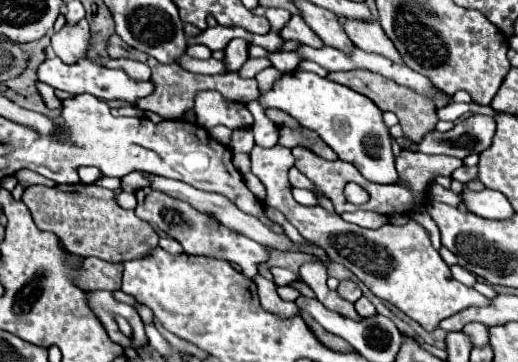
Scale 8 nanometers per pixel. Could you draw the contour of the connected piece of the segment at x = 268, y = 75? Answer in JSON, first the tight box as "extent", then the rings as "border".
{"extent":[257,66,281,94],"border":[[[273,66],[267,68],[267,70],[263,70],[263,72],[259,72],[257,82],[259,82],[259,90],[261,90],[261,94],[267,92],[267,88],[271,88],[273,82],[275,82],[279,76],[281,76],[281,72],[279,72],[277,68],[273,68]]]}

